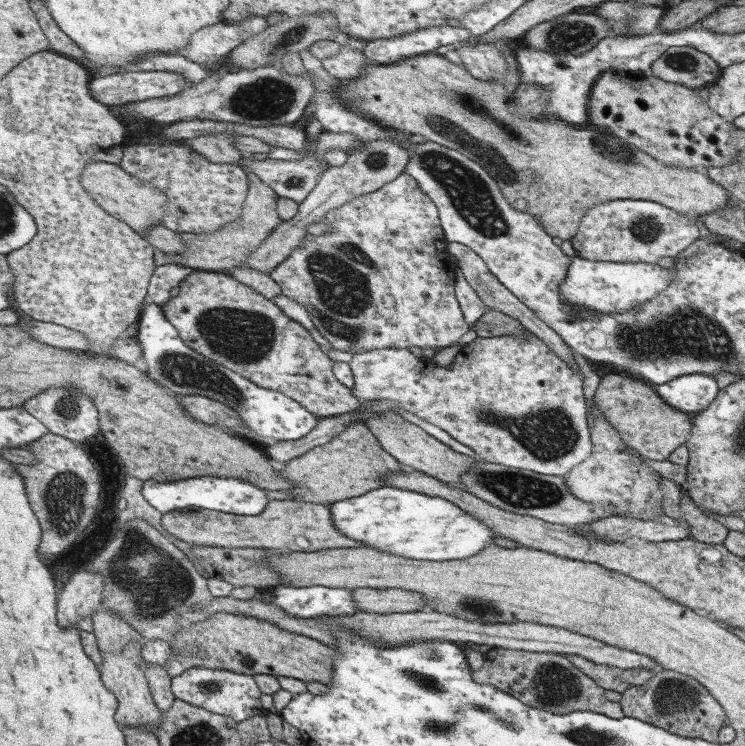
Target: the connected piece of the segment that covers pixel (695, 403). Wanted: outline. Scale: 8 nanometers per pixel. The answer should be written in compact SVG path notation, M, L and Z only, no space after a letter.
M689 374L665 382L661 386L651 386L653 392L669 406L685 414L703 412L717 396L715 378L703 374Z

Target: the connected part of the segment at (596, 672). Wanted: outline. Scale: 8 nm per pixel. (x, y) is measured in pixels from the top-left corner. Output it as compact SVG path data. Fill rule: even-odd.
M565 654L565 658L571 662L571 664L575 664L585 676L589 676L599 688L603 688L603 690L613 690L613 692L623 692L623 690L627 690L629 686L625 684L625 682L621 682L621 680L617 680L615 676L621 672L619 668L613 668L613 666L603 666L603 664L593 664L593 662L589 662L589 660L585 660L585 658L581 658L581 656L573 656L573 654Z

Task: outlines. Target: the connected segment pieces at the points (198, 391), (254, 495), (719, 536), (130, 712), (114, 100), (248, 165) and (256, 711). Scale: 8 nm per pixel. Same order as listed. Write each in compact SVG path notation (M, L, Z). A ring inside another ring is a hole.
M147 304L145 316L141 318L141 324L139 324L137 338L143 346L145 362L149 364L149 372L151 372L153 380L157 380L157 384L165 386L167 390L171 390L173 394L179 394L179 396L213 398L217 402L223 402L223 404L235 408L239 412L239 416L243 418L245 428L249 428L249 434L253 436L255 446L299 440L299 438L307 436L319 422L319 418L313 412L309 412L307 408L303 408L297 400L283 396L281 392L275 392L275 390L259 388L257 382L247 380L243 374L239 374L223 364L217 364L217 362L201 356L199 352L193 352L183 342L183 338L179 336L177 328L171 324L171 320L167 320L165 310L157 304Z
M197 476L181 482L159 482L149 480L145 482L143 496L161 512L169 514L173 510L187 510L187 508L199 508L199 510L215 510L223 514L237 514L237 516L257 516L267 508L267 496L265 492L255 484L247 482L239 476Z
M681 494L679 508L681 508L681 518L685 522L689 522L689 526L691 526L691 536L689 536L691 540L711 544L711 546L723 544L729 530L725 526L721 526L715 518L703 514L687 494Z
M103 650L103 664L99 664L99 668L103 672L105 686L109 686L109 690L113 690L113 694L117 694L117 700L121 702L121 706L117 710L117 720L121 722L121 726L127 726L127 724L131 724L131 726L141 726L141 724L157 726L163 722L163 710L157 706L149 678L141 666L137 666L135 662L121 656L121 652Z
M123 70L91 82L93 98L107 106L127 106L153 98L175 96L191 88L183 74L175 72L139 72Z
M303 152L301 156L303 156L301 160L285 162L285 160L275 160L275 158L253 160L253 158L245 158L243 154L243 160L235 164L247 170L249 174L257 176L269 188L273 188L279 198L289 198L301 204L305 196L317 184L319 176L323 174L323 170L315 166L313 158L305 158Z
M193 668L185 674L179 674L173 678L173 692L177 700L185 700L193 706L207 708L209 712L223 714L227 718L233 718L237 722L263 716L263 704L261 704L261 690L255 676L249 674L237 674L229 670L209 670L209 668Z

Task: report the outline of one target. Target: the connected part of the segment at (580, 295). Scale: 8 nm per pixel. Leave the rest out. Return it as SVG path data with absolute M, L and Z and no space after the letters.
M573 256L573 266L569 266L569 276L561 284L561 296L571 304L587 306L597 310L597 314L619 314L635 304L643 304L661 290L669 286L671 272L647 262L611 262L611 260L585 260Z

